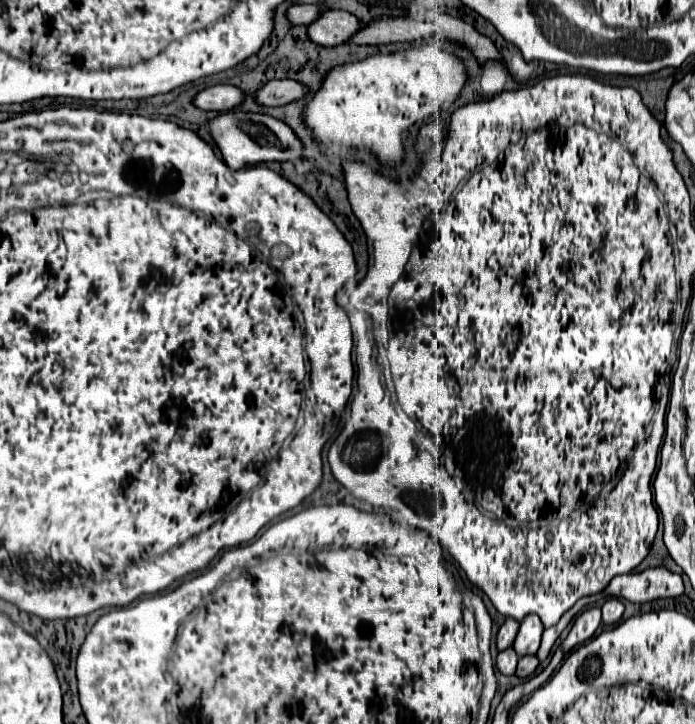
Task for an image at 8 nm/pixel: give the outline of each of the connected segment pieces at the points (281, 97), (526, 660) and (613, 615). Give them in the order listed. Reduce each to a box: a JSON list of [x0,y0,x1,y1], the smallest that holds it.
[[257,79,309,105],[517,655,539,677],[601,599,625,625]]

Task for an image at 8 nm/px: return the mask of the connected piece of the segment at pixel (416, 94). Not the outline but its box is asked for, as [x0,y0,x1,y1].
[305,39,467,163]

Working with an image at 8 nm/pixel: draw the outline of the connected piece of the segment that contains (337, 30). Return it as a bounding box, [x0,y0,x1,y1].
[309,11,363,47]

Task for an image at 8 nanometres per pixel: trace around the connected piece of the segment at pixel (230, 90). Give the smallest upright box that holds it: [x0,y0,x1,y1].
[195,85,245,111]

